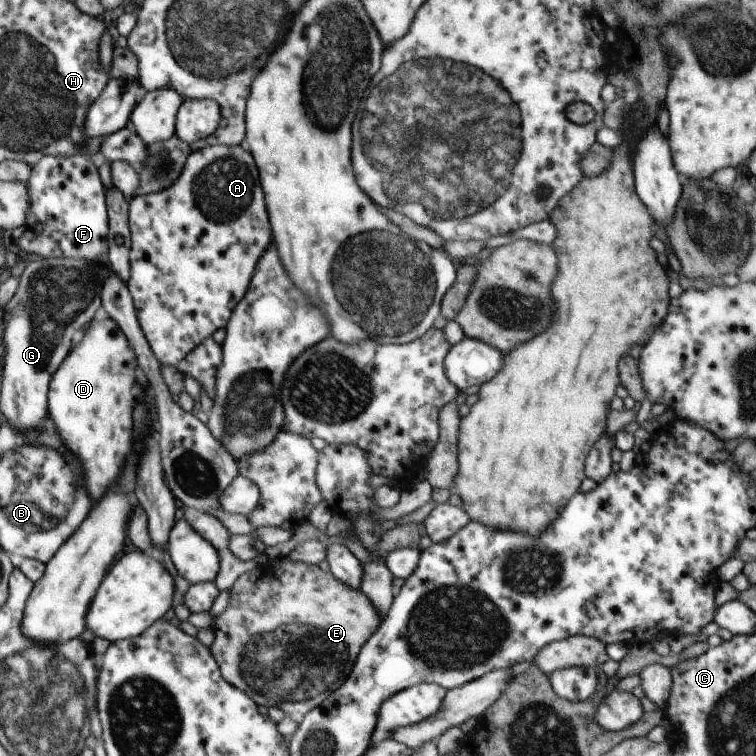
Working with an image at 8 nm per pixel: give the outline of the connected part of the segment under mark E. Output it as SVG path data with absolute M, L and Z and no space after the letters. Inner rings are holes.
M264 555L255 568L234 582L229 591L231 602L212 626L216 638L209 650L224 680L248 694L260 708L276 707L286 715L302 717L320 706L332 695L332 690L342 686L352 672L360 648L380 627L382 619L364 592L336 580L330 571L325 572L318 565L281 559L272 560Z

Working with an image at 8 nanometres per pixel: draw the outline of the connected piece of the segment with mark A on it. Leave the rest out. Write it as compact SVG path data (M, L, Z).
M207 145L204 148L200 148L200 150L192 151L186 160L182 174L180 174L180 177L170 188L164 188L162 192L133 196L131 198L129 202L128 226L131 238L129 257L130 280L128 280L126 286L128 286L130 296L132 296L138 324L140 324L140 329L152 353L161 365L177 367L184 359L184 356L187 356L194 348L203 344L204 340L211 338L217 330L228 325L228 320L232 317L236 304L244 298L244 294L246 294L250 287L256 264L259 264L259 260L264 256L264 252L272 246L273 234L270 228L268 210L266 210L266 204L264 204L264 192L262 192L258 170L256 170L256 164L254 164L250 152L246 152L240 145Z

